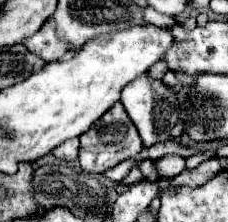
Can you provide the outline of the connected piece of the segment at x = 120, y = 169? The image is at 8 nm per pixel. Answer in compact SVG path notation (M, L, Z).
M125 159L123 163L115 165L113 169L107 169L107 173L103 173L103 175L113 181L121 181L131 171L131 167L139 167L139 165L141 165L141 161L137 161L137 159Z

